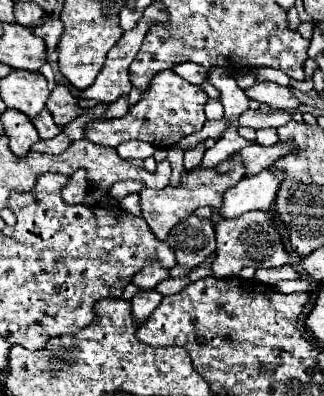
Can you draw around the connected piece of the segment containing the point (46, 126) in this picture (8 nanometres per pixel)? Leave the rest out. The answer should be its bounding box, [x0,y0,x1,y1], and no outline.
[32,109,62,139]

